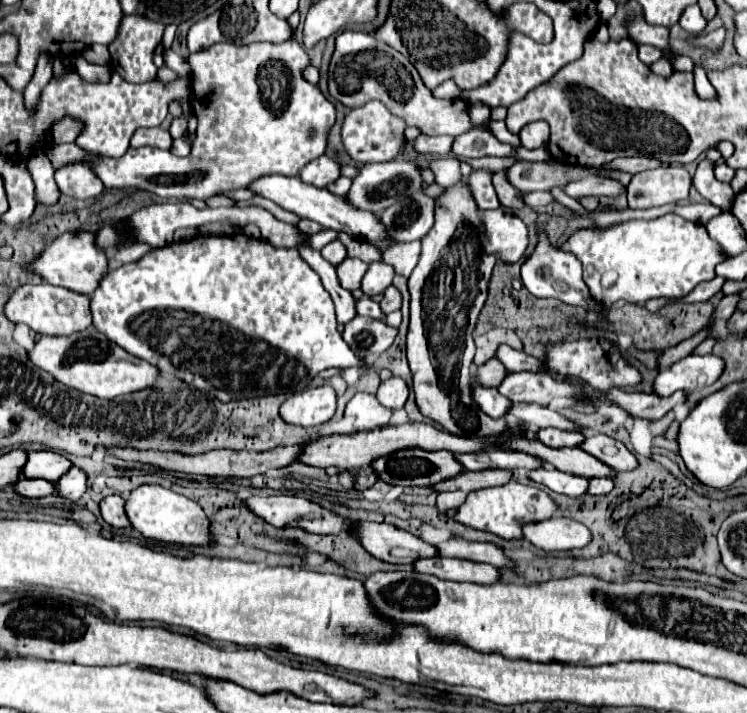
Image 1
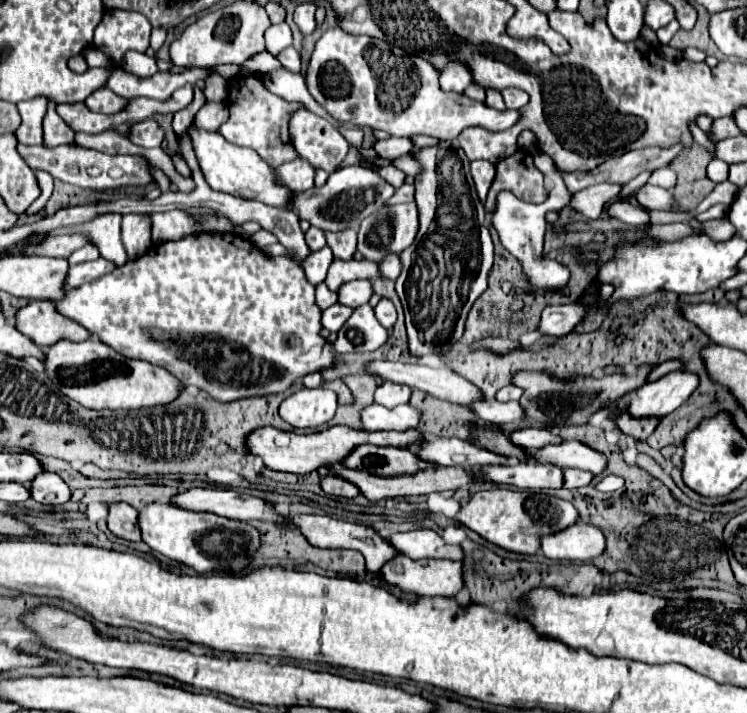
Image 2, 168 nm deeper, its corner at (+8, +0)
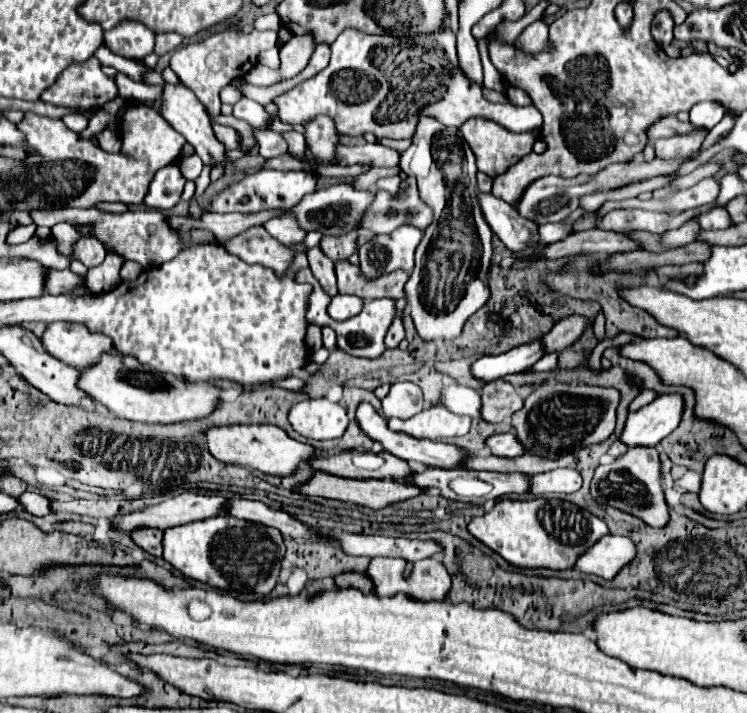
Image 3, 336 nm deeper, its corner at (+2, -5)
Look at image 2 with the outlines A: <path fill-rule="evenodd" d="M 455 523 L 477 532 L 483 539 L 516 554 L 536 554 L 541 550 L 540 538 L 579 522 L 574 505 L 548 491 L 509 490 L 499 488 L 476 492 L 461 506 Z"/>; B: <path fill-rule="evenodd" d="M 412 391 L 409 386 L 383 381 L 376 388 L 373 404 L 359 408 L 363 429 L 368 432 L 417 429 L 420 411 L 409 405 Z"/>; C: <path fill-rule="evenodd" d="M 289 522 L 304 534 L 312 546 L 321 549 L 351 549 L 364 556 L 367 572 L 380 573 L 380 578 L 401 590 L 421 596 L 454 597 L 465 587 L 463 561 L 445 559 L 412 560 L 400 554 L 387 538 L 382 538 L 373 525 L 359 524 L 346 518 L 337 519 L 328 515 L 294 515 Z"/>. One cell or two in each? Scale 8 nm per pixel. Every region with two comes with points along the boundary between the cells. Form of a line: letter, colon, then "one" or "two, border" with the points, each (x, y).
A: one
B: two, border (375, 401), (388, 408), (401, 403), (408, 403)
C: two, border (398, 552), (379, 570), (380, 572)

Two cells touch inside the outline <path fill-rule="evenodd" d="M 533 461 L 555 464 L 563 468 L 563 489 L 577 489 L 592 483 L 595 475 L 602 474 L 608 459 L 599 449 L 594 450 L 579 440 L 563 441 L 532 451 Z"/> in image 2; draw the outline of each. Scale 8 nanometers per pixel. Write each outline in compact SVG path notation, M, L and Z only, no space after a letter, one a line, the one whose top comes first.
M579 440L563 441L560 444L544 446L532 451L533 461L555 464L559 468L576 468L595 475L602 474L608 466L608 459L599 449L594 450Z
M576 468L563 469L564 487L563 489L577 489L588 486L592 483L595 474L591 474L586 470Z

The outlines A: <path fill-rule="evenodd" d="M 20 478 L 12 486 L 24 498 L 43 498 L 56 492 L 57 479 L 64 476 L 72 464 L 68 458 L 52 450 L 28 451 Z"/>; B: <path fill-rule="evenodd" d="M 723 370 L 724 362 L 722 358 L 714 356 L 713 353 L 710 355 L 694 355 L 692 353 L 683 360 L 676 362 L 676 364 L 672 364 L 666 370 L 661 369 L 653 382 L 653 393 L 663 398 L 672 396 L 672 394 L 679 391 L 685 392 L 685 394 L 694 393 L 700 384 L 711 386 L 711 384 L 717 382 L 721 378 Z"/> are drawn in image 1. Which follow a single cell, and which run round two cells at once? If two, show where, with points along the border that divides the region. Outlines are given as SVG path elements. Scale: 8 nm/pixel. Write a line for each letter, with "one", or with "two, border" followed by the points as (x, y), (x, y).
A: two, border (21, 477), (43, 478), (54, 483)
B: one

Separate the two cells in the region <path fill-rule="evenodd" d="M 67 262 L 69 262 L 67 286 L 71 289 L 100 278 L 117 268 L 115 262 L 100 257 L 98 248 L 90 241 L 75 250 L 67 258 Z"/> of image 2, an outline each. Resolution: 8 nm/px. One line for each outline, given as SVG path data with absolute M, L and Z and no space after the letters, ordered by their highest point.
M89 241L82 246L82 248L75 250L74 253L67 258L67 262L69 262L69 265L74 265L76 263L96 260L98 257L100 257L98 248Z
M98 257L96 260L69 265L67 286L71 287L71 289L80 287L91 280L112 272L115 268L117 268L115 262L102 257Z

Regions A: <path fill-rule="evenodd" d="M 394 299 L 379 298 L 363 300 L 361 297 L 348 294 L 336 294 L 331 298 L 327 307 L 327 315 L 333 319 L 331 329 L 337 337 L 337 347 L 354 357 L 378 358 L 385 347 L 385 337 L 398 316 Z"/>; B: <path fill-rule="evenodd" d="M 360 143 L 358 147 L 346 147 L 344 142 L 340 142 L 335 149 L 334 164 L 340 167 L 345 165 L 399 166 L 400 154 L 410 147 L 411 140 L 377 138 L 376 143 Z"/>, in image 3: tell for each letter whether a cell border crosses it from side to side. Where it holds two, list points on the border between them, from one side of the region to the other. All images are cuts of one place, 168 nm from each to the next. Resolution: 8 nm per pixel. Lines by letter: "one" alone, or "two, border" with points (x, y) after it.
A: two, border (365, 300), (356, 314), (344, 320), (333, 321)
B: two, border (376, 143), (389, 146), (401, 153)

